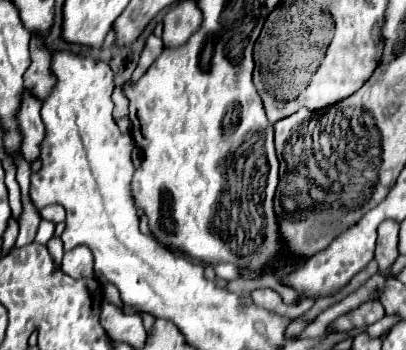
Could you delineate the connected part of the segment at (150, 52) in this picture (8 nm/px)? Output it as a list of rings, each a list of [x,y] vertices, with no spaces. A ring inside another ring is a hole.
[[[150,34],[150,36],[146,38],[144,50],[142,50],[142,54],[140,54],[140,62],[138,62],[138,66],[136,66],[136,70],[134,70],[130,82],[136,82],[136,80],[138,80],[138,78],[148,70],[148,66],[158,58],[158,52],[162,52],[162,48],[164,48],[162,40],[156,38],[154,34]]]

